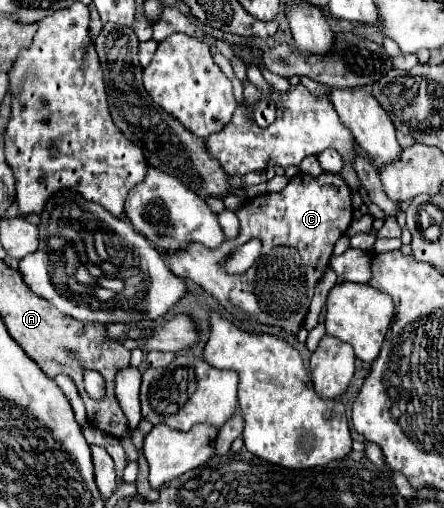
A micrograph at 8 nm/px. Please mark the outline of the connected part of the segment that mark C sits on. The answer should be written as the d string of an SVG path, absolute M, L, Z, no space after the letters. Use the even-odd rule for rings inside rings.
M301 172L277 194L267 192L257 198L247 198L237 210L237 218L239 234L235 238L225 238L225 244L219 246L221 254L213 254L213 250L203 244L189 242L185 248L173 252L165 250L167 266L173 274L189 278L213 294L233 316L237 316L235 310L243 310L261 324L283 322L283 330L295 336L309 310L315 284L329 266L333 246L351 224L351 190L339 174L323 172L321 176L311 176ZM249 238L259 238L263 242L259 262L255 262L247 274L223 274L221 260Z

